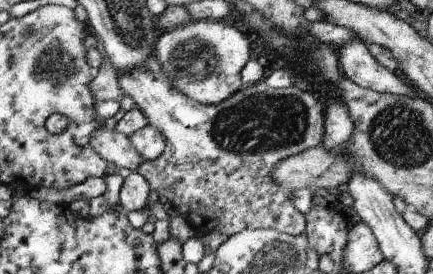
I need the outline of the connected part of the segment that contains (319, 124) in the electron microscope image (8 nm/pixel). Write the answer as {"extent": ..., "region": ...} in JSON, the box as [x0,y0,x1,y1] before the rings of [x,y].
{"extent":[116,55,325,237],"region":[[[149,55],[142,67],[135,67],[128,71],[117,71],[116,75],[118,76],[119,86],[124,90],[124,94],[133,99],[135,106],[146,116],[148,124],[155,126],[166,137],[166,150],[162,156],[152,161],[143,160],[141,166],[136,168],[136,172],[147,179],[147,182],[150,184],[150,190],[155,190],[159,198],[168,200],[173,208],[179,210],[181,216],[187,220],[199,221],[200,218],[203,221],[210,220],[214,222],[216,220],[220,223],[219,229],[229,237],[245,229],[273,229],[291,236],[299,236],[301,233],[306,232],[306,217],[295,208],[290,200],[293,192],[283,189],[271,178],[270,174],[273,173],[275,165],[278,165],[283,159],[302,153],[311,147],[316,147],[322,141],[323,133],[325,133],[325,110],[323,102],[321,102],[321,99],[314,90],[309,90],[301,84],[293,84],[287,88],[274,89],[267,86],[265,78],[262,78],[256,83],[244,87],[243,90],[238,90],[233,97],[229,97],[226,101],[220,102],[218,105],[205,106],[180,93],[163,72],[161,63],[154,55]]]}

